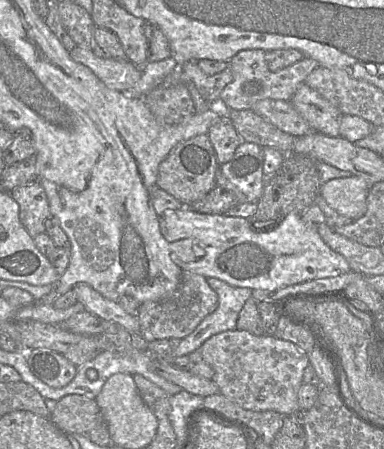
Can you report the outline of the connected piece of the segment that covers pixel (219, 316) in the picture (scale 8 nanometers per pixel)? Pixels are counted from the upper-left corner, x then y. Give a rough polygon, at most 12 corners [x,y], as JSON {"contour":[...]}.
{"contour":[[207,281],[218,307],[181,339],[172,358],[189,355],[211,336],[236,329],[251,288]]}

